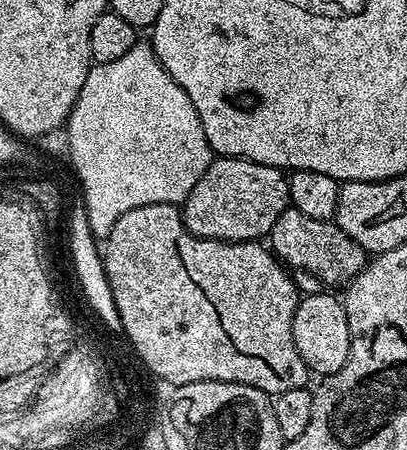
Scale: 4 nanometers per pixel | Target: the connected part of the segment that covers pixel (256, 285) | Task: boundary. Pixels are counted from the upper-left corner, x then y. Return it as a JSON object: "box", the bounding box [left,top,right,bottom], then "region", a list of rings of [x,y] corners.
{"box":[103,203,310,395],"region":[[[151,203],[147,207],[135,207],[135,211],[127,211],[111,227],[109,236],[103,241],[103,260],[105,274],[111,283],[111,295],[115,299],[115,307],[119,311],[121,329],[129,336],[128,344],[132,352],[141,357],[144,368],[148,369],[154,378],[162,377],[175,386],[200,381],[230,381],[247,387],[255,387],[259,391],[276,395],[283,391],[295,391],[306,388],[310,384],[309,368],[303,363],[299,351],[295,347],[293,320],[299,300],[299,290],[293,281],[293,274],[278,258],[272,249],[261,241],[216,241],[197,237],[187,231],[185,221],[181,217],[181,209],[167,203]]]}

